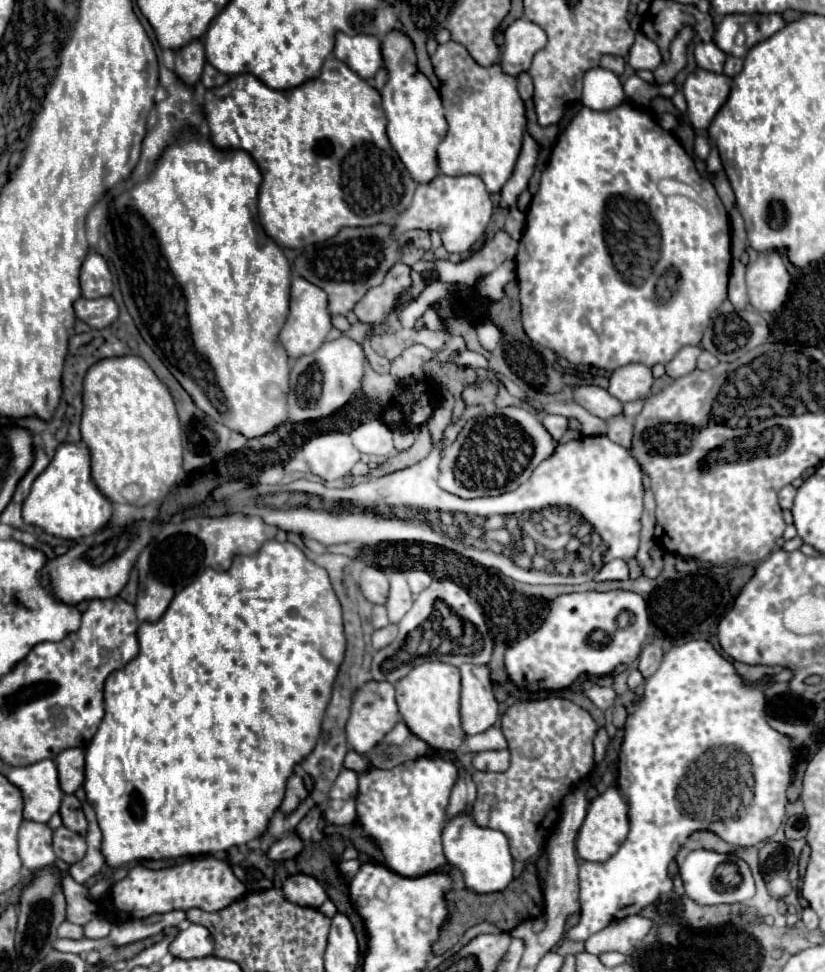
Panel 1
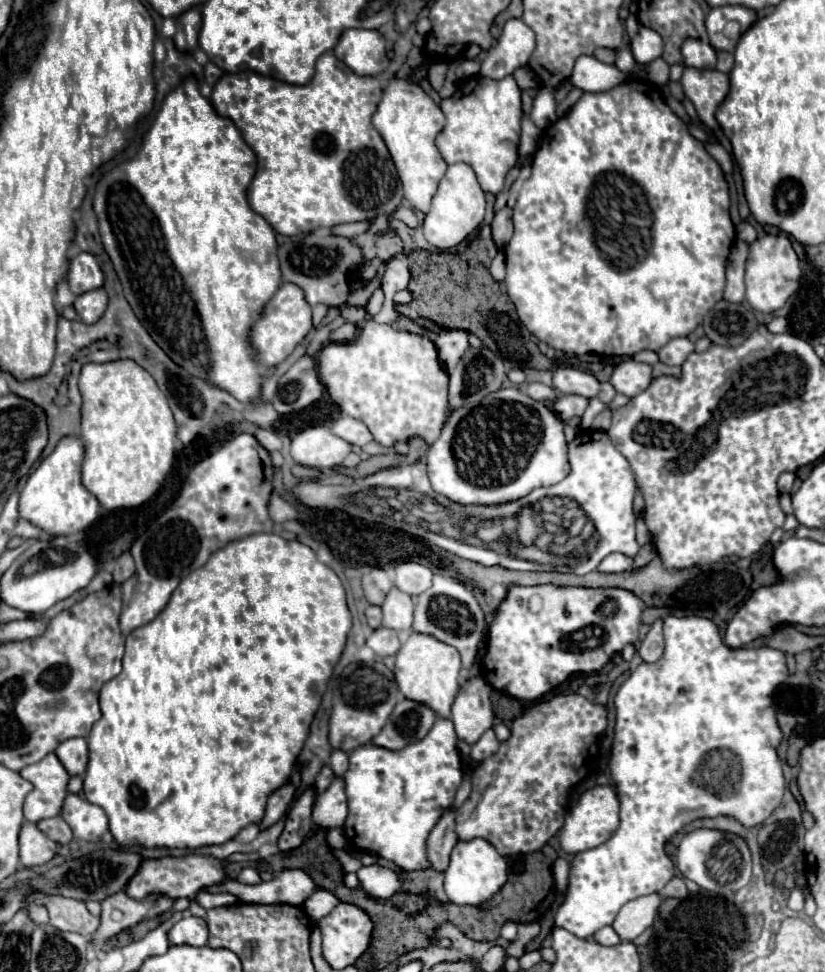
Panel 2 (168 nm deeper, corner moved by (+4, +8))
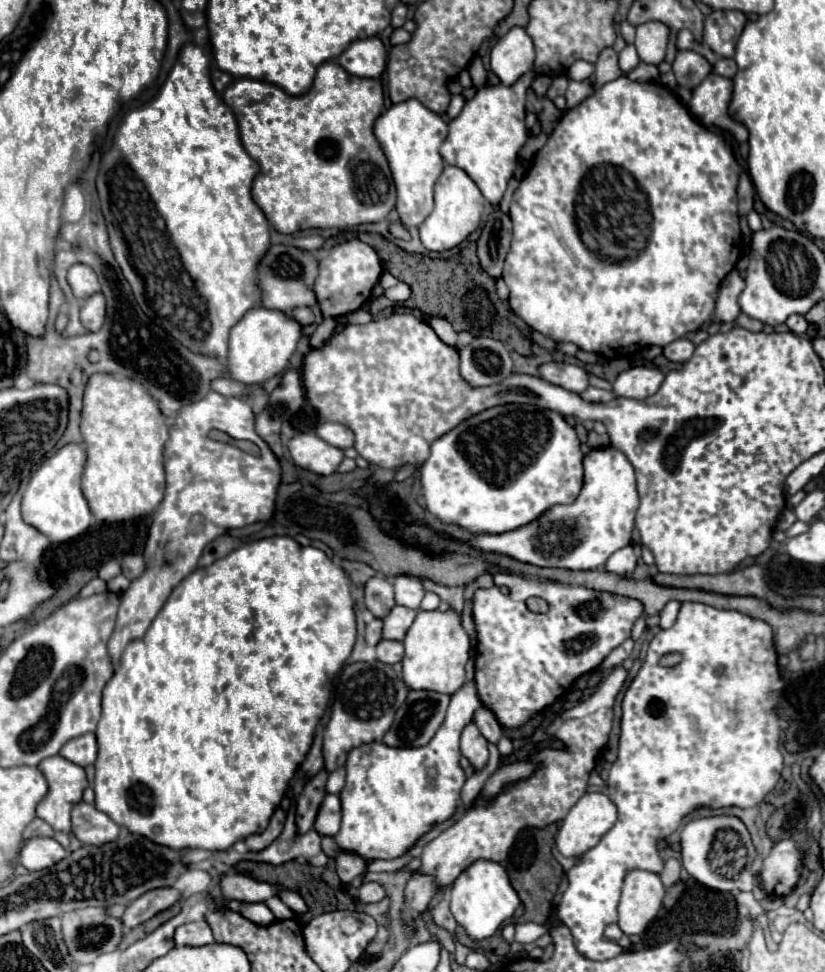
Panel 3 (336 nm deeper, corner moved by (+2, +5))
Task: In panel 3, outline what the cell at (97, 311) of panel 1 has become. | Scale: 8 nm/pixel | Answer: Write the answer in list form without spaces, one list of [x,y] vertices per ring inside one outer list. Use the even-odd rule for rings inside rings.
[[[94,293],[92,297],[88,297],[80,309],[80,321],[88,331],[98,331],[104,323],[104,315],[106,315],[106,299],[102,297],[102,293]]]

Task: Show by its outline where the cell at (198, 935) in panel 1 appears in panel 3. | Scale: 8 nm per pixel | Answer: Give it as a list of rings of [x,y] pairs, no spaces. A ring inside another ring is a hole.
[[[196,921],[196,923],[186,923],[176,929],[174,935],[176,945],[212,945],[214,937],[206,921]]]

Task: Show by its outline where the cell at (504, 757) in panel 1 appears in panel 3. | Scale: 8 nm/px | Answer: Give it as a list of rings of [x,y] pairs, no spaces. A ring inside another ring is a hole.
[[[480,707],[476,713],[474,713],[474,723],[478,725],[480,733],[494,745],[498,745],[498,741],[504,737],[504,731],[500,727],[500,723],[496,721],[494,713],[486,707]]]

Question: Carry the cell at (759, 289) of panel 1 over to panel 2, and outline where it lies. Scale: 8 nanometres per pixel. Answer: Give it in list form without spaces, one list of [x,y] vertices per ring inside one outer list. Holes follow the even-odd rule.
[[[766,234],[752,242],[748,248],[750,252],[746,260],[746,302],[752,310],[770,314],[782,308],[788,298],[798,290],[802,278],[800,260],[786,234]]]

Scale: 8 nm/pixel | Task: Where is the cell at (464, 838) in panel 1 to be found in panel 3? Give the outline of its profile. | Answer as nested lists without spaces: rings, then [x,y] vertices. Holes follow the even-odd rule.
[[[478,859],[468,869],[464,869],[458,879],[450,887],[450,911],[454,919],[468,931],[474,939],[492,937],[498,927],[510,919],[520,905],[516,891],[510,885],[510,878],[506,869],[496,861]]]

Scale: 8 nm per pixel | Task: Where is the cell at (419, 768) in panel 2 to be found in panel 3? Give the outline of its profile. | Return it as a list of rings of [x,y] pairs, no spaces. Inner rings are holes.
[[[466,681],[450,699],[448,713],[432,741],[424,747],[388,747],[384,743],[368,743],[350,751],[346,759],[346,785],[342,799],[342,827],[334,837],[340,849],[360,855],[362,859],[396,859],[404,855],[426,831],[446,821],[460,801],[460,789],[466,781],[460,767],[460,733],[472,721],[474,711],[482,707],[474,681]]]

